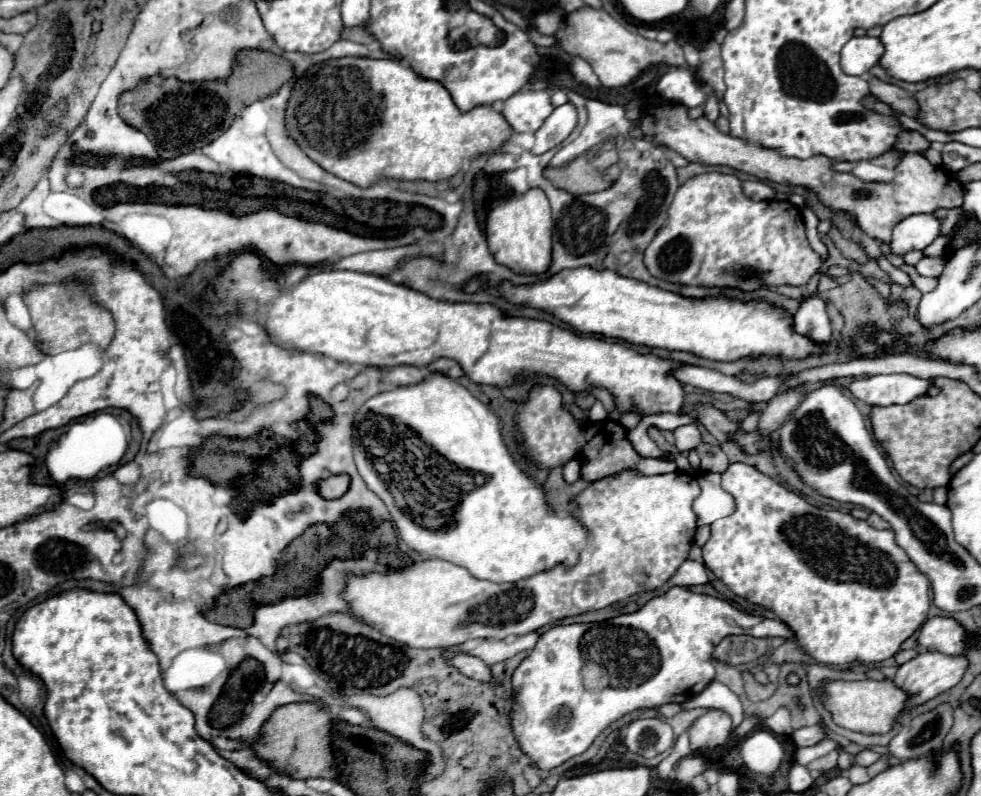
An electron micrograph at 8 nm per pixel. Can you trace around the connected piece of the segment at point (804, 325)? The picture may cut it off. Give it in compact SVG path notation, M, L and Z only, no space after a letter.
M806 297L800 303L800 309L794 313L794 329L802 335L812 337L818 343L832 345L830 319L826 315L826 305L820 297Z

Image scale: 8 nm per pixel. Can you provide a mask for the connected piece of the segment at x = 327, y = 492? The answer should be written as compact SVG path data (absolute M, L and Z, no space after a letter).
M342 473L342 475L332 477L332 481L326 483L326 487L320 487L318 493L324 499L338 499L338 497L342 497L348 491L348 487L350 487L350 477L346 473Z

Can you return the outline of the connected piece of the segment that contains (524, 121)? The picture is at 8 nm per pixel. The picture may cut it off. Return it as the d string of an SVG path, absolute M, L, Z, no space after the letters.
M524 91L504 101L502 115L518 133L536 133L554 111L548 91Z

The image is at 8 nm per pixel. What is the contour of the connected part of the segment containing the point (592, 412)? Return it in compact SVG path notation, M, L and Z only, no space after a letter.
M596 400L594 405L590 408L588 411L588 418L590 421L594 422L602 422L608 418L608 414L600 401Z

